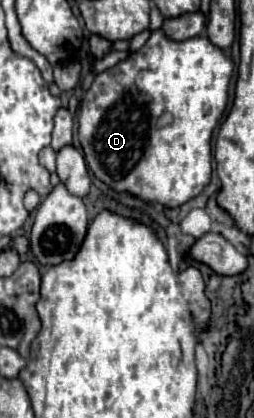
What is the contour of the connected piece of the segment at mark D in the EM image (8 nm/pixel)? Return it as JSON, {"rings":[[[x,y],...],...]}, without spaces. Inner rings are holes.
{"rings":[[[163,30],[151,32],[149,40],[139,52],[131,54],[115,68],[97,74],[85,98],[81,100],[79,142],[89,170],[111,190],[131,192],[139,196],[143,202],[163,204],[165,208],[177,208],[191,200],[193,196],[197,196],[209,184],[211,178],[211,134],[225,112],[231,74],[233,74],[231,58],[225,56],[221,48],[213,46],[205,36],[173,42],[165,38]],[[127,94],[131,98],[137,96],[137,100],[141,102],[137,106],[139,110],[127,110],[127,106],[123,106],[127,102],[125,100]],[[153,100],[161,100],[161,106],[155,108]],[[165,112],[173,116],[173,122],[169,126],[155,128],[157,118]],[[157,140],[163,140],[163,144],[167,146],[159,150],[157,156],[153,156],[153,146],[157,144]]]}

